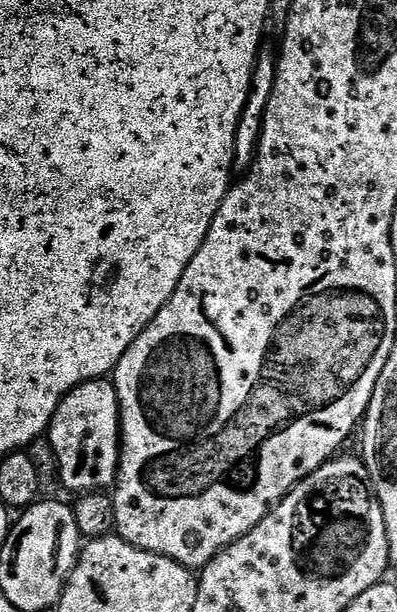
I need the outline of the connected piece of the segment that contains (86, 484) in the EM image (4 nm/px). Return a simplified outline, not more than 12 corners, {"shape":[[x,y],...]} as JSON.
{"shape":[[114,381],[73,387],[51,418],[62,489],[114,487]]}

